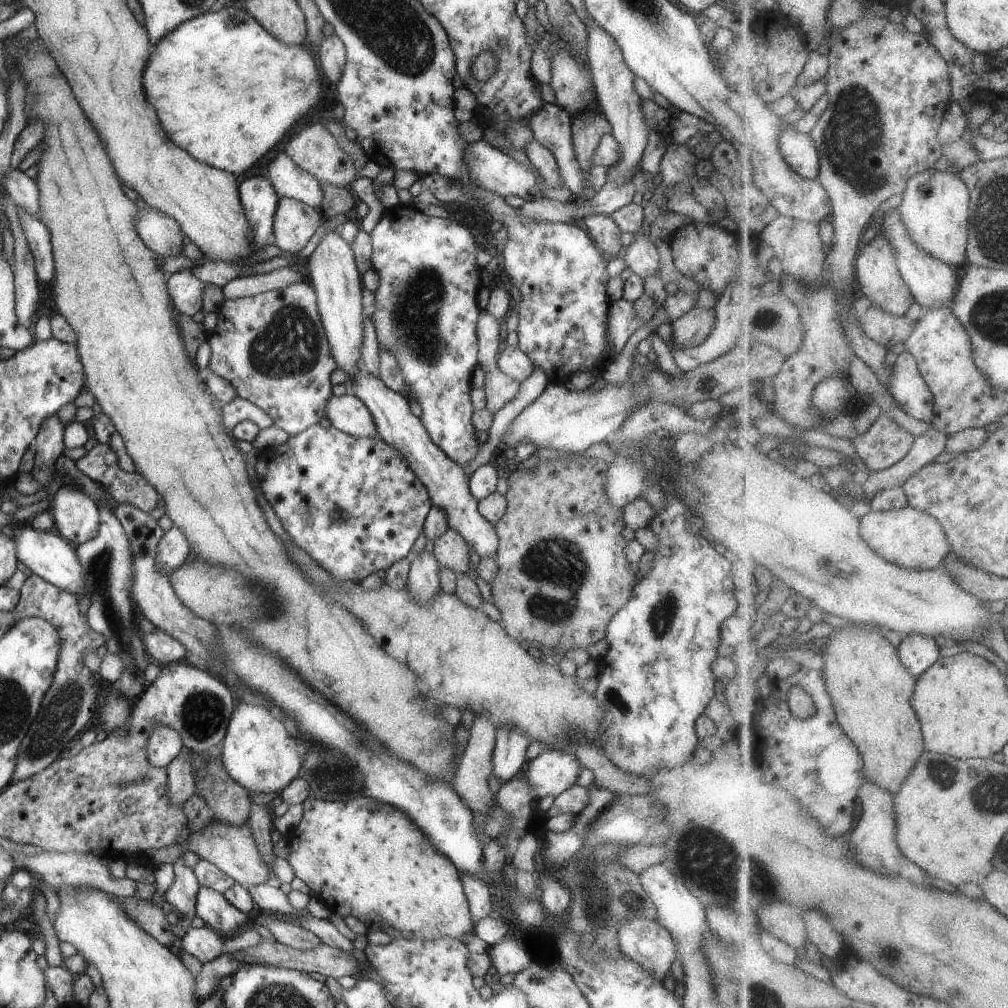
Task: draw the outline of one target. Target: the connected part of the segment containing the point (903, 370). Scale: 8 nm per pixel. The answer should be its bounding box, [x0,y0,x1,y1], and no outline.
[891,352,936,422]

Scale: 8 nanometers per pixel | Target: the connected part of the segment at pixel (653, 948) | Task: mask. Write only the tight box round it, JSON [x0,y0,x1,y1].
[617,919,679,983]

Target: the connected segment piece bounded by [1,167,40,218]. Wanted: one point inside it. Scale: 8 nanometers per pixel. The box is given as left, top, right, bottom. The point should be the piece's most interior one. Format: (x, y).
(21, 189)

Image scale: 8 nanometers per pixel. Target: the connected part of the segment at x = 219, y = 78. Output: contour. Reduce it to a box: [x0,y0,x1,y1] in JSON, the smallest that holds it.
[143,4,330,177]

